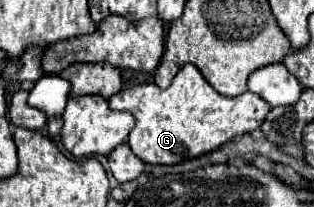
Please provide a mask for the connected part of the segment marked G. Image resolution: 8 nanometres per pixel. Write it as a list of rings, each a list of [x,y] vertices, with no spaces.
[[[186,63],[168,89],[160,89],[154,83],[128,87],[116,93],[116,97],[110,97],[110,109],[130,111],[134,115],[136,127],[128,135],[128,145],[136,157],[154,165],[176,165],[258,129],[270,105],[250,91],[238,97],[224,97],[212,89],[192,63]]]

